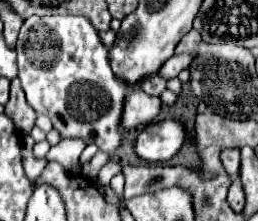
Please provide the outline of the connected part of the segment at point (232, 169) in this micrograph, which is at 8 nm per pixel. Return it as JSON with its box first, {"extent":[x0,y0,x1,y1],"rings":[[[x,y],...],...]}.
{"extent":[221,149,239,175],"rings":[[[223,149],[221,163],[229,175],[237,175],[239,173],[239,149]]]}

